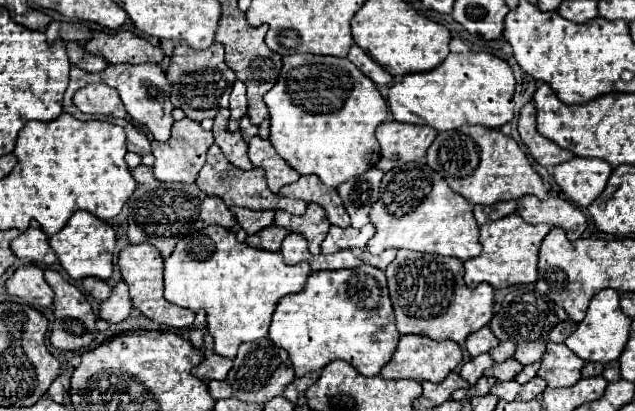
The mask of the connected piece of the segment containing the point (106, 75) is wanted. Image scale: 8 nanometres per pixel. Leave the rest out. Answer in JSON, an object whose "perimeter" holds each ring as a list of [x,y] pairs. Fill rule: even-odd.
{"perimeter":[[[123,63],[123,65],[107,65],[103,71],[99,73],[89,73],[89,71],[83,71],[79,67],[71,67],[71,73],[69,73],[69,85],[67,85],[67,91],[65,91],[65,99],[63,99],[63,111],[65,113],[71,113],[71,107],[73,107],[73,95],[77,89],[89,85],[89,83],[105,83],[109,87],[115,87],[121,95],[121,101],[127,109],[127,113],[143,123],[157,141],[167,141],[169,135],[171,135],[171,127],[173,127],[173,117],[171,117],[171,111],[173,111],[173,103],[169,99],[169,93],[171,93],[171,83],[167,81],[165,77],[165,71],[161,69],[159,63],[143,63],[143,65],[129,65],[129,63]]]}

